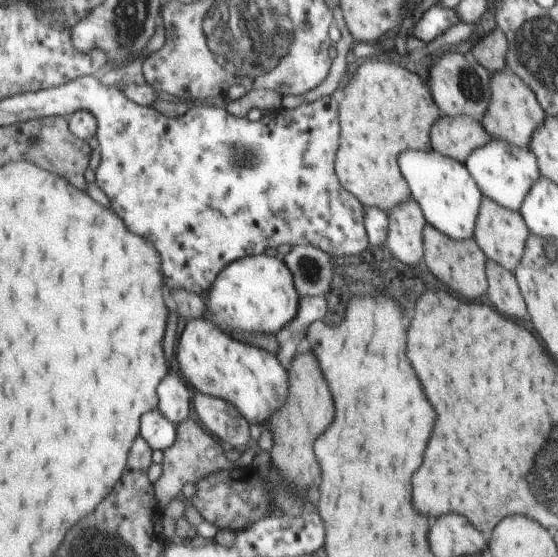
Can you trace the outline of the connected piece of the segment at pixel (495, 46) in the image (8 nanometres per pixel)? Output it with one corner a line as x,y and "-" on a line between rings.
494,28
471,45
471,54
490,74
505,69
506,50
507,39
498,28

